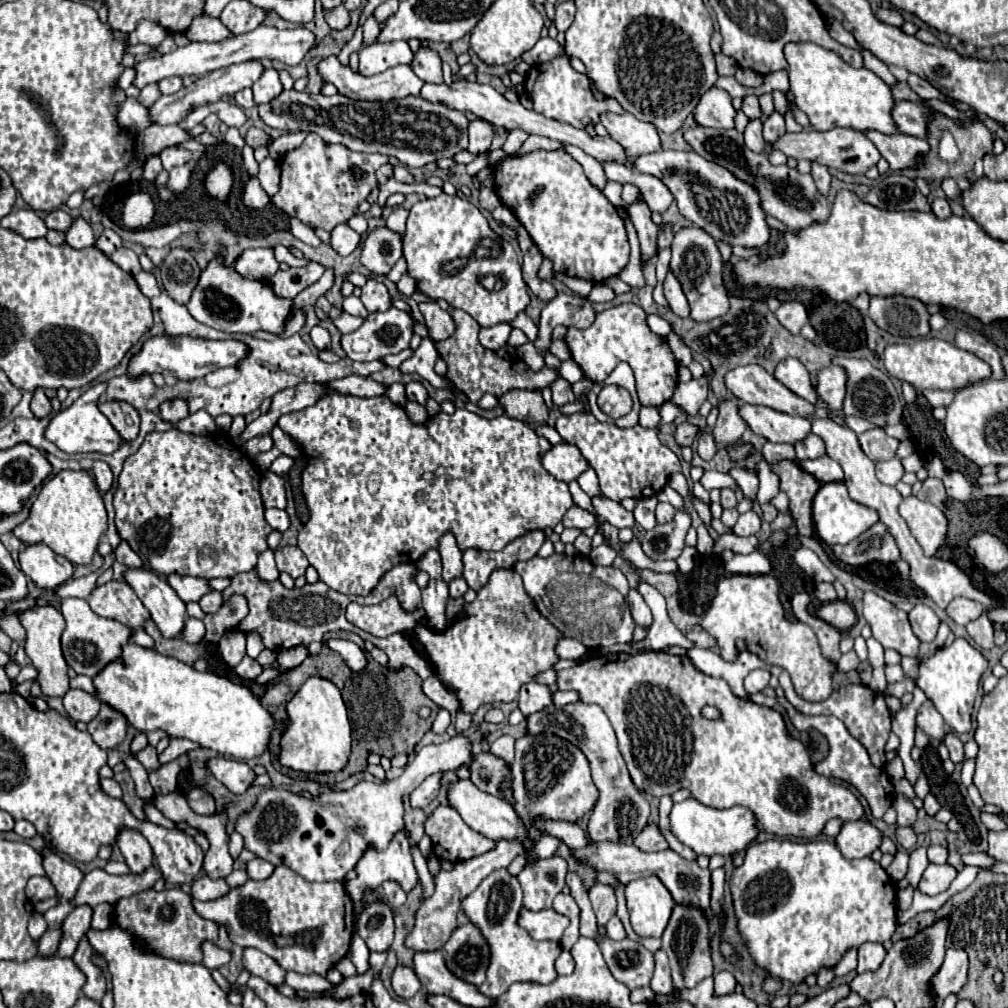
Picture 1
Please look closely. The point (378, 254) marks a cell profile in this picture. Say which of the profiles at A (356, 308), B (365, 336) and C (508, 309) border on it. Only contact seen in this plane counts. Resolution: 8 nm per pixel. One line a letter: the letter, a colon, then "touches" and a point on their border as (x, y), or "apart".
A: apart
B: apart
C: touches (402, 246)

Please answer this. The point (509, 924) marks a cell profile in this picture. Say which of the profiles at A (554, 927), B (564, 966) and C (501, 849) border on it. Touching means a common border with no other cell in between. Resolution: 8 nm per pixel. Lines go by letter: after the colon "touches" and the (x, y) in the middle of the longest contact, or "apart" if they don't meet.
A: touches (530, 934)
B: touches (554, 964)
C: touches (477, 885)

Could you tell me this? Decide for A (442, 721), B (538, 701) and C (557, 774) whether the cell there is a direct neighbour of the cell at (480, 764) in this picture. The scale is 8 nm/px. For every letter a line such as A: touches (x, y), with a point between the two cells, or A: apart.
A: apart
B: apart
C: touches (511, 784)

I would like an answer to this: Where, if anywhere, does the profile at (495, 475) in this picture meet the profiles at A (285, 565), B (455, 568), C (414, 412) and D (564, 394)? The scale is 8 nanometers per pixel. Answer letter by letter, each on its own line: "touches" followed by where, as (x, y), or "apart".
A: touches (304, 554)
B: touches (455, 541)
C: touches (411, 419)
D: apart

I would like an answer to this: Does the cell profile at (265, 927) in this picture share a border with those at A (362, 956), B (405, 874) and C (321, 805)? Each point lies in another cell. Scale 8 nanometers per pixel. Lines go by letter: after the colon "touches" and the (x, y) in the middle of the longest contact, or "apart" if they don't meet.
A: touches (350, 943)
B: touches (347, 893)
C: touches (306, 878)

